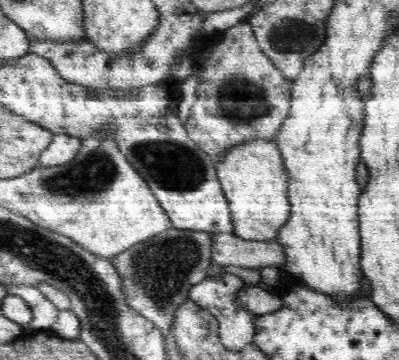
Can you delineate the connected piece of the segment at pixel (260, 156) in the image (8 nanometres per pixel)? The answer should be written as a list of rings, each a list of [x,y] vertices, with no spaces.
[[[256,137],[251,141],[242,141],[239,145],[228,149],[223,159],[215,167],[218,180],[226,199],[228,199],[230,213],[232,214],[234,226],[234,233],[232,234],[241,240],[277,241],[279,232],[284,224],[287,224],[291,212],[287,193],[289,178],[277,141],[268,141],[268,139],[260,139],[260,137]]]

